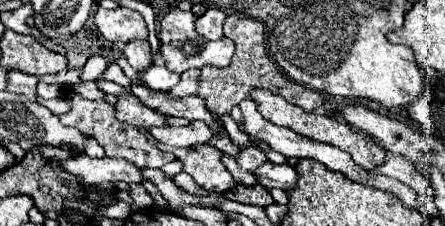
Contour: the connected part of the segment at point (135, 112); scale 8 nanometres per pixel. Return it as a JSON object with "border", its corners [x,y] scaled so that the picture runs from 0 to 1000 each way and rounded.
{"border":[[[279,394],[265,420],[265,447],[256,465],[261,482],[261,527],[279,535],[297,562],[346,562],[346,553],[369,553],[369,509],[360,509],[355,491],[319,465],[319,447],[310,429],[297,420],[292,394]]]}

